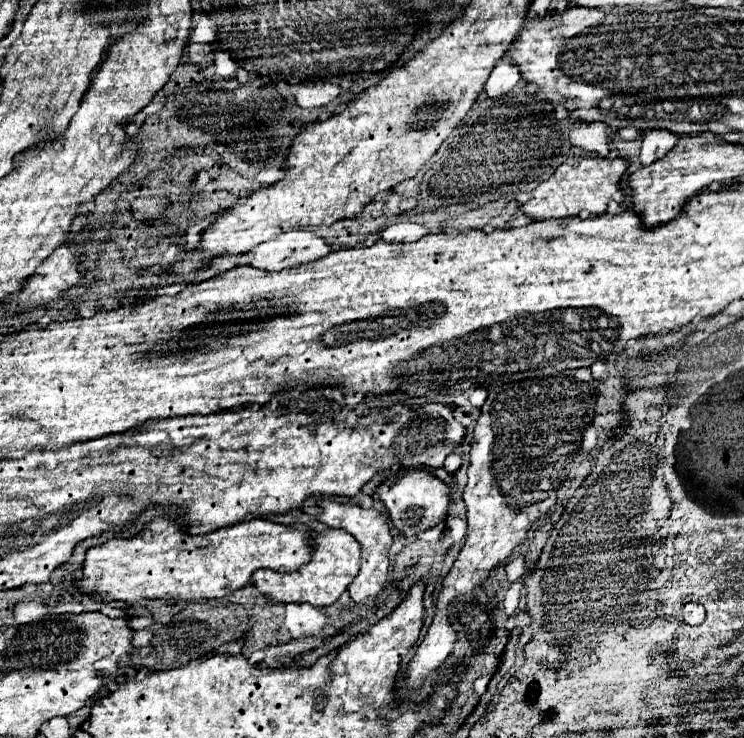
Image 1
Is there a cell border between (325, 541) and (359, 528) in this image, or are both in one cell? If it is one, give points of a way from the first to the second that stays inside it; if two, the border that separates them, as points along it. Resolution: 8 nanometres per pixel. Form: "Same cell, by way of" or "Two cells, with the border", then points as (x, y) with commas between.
Two cells, with the border (328, 529), (345, 530), (352, 534), (358, 541), (358, 544), (360, 544), (360, 571), (356, 578), (352, 580), (352, 584), (348, 586), (347, 591)

